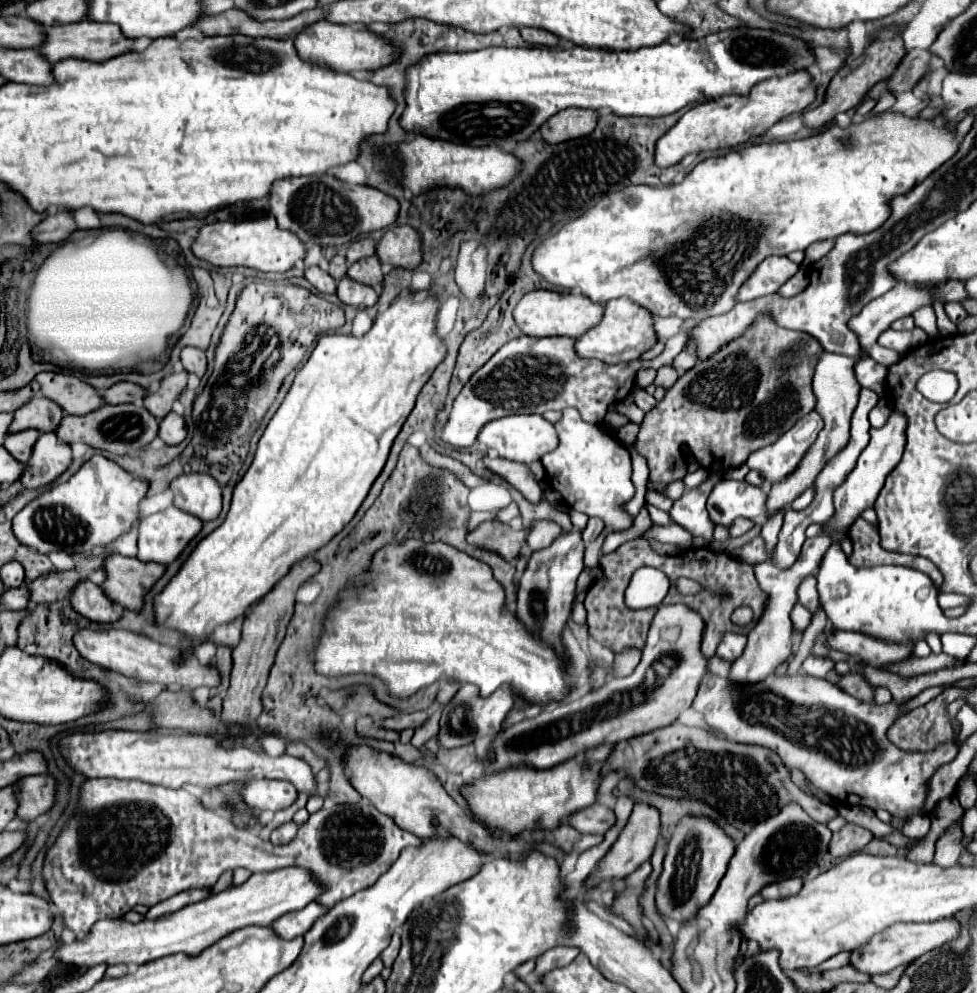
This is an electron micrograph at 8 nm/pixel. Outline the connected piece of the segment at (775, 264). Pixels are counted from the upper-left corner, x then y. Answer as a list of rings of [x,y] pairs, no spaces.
[[[769,257],[765,259],[757,271],[741,285],[737,293],[737,303],[741,301],[753,301],[759,297],[765,297],[769,293],[775,293],[793,273],[799,271],[799,265],[789,261],[787,257]]]

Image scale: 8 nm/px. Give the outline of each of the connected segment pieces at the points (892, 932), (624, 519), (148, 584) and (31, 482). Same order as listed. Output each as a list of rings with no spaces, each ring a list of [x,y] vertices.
[[[953,917],[951,919],[939,919],[933,923],[897,923],[889,929],[885,929],[883,933],[875,935],[861,949],[855,949],[851,953],[851,965],[863,973],[869,973],[869,975],[889,973],[891,969],[895,969],[903,963],[911,963],[917,957],[921,957],[921,955],[925,955],[937,947],[943,947],[949,941],[955,941],[957,935],[961,935],[961,925]]]
[[[563,409],[561,419],[555,423],[559,445],[541,457],[551,487],[561,493],[561,499],[571,509],[601,517],[611,531],[631,527],[633,519],[621,509],[621,503],[635,495],[631,481],[631,455],[601,423],[585,423],[577,409]]]
[[[107,555],[105,563],[105,595],[119,603],[121,607],[139,611],[143,605],[143,595],[153,587],[153,583],[163,575],[165,567],[159,563],[143,563],[137,557]]]
[[[41,433],[29,463],[21,475],[21,483],[29,489],[41,487],[57,479],[71,463],[71,447],[61,443],[55,433]]]

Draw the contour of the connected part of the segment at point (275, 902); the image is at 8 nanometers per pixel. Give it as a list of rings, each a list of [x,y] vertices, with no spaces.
[[[285,867],[269,873],[255,873],[239,887],[229,887],[213,897],[207,897],[199,903],[191,903],[177,913],[163,915],[155,921],[141,921],[133,925],[121,919],[105,919],[97,923],[83,941],[61,945],[55,957],[57,961],[67,965],[93,967],[97,963],[141,965],[173,953],[199,955],[205,947],[217,943],[221,937],[241,927],[271,925],[281,915],[303,909],[307,903],[319,899],[323,891],[325,885],[321,883],[321,879],[317,879],[317,875],[313,875],[313,871],[305,867]]]

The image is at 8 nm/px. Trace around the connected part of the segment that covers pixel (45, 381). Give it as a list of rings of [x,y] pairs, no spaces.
[[[37,373],[35,381],[41,383],[41,395],[55,401],[69,415],[87,415],[103,405],[101,395],[77,375]]]

